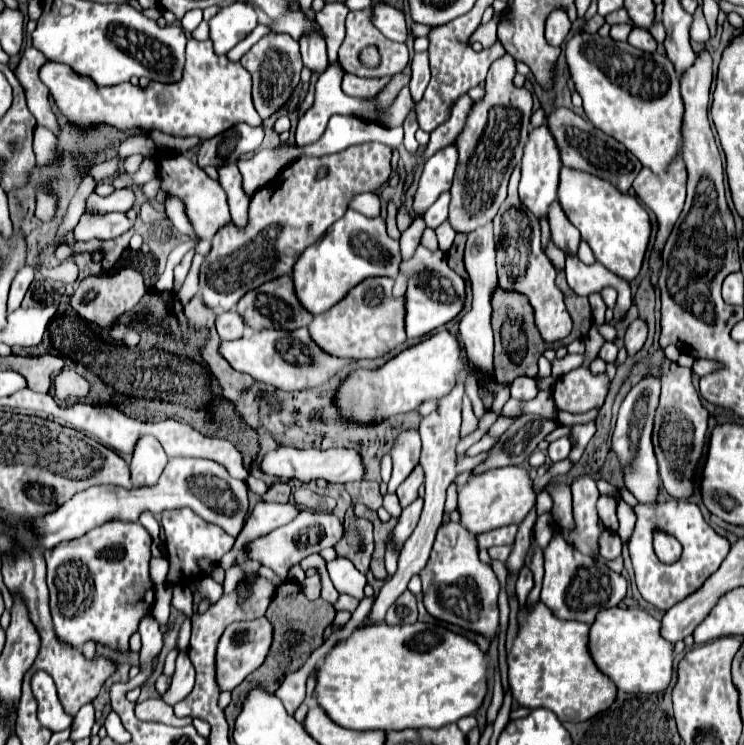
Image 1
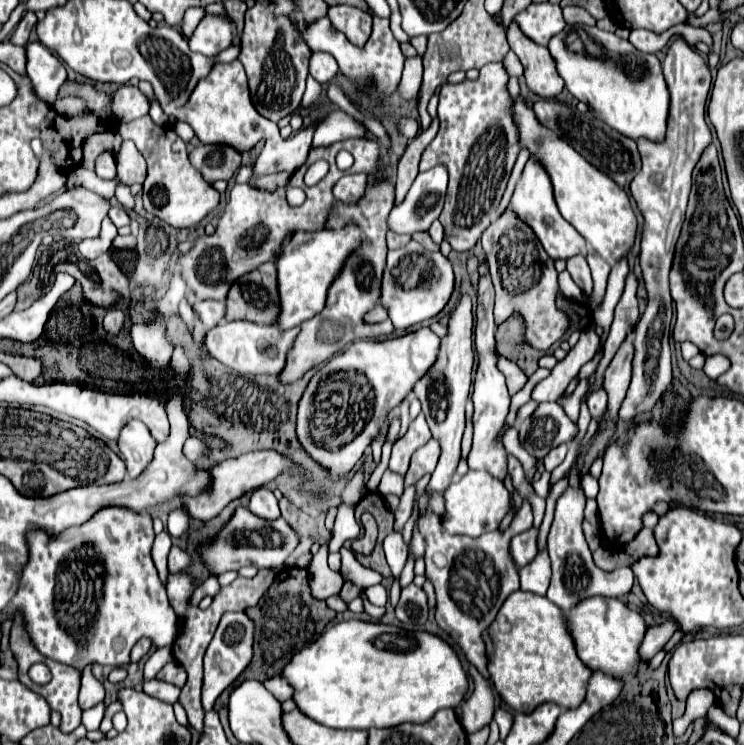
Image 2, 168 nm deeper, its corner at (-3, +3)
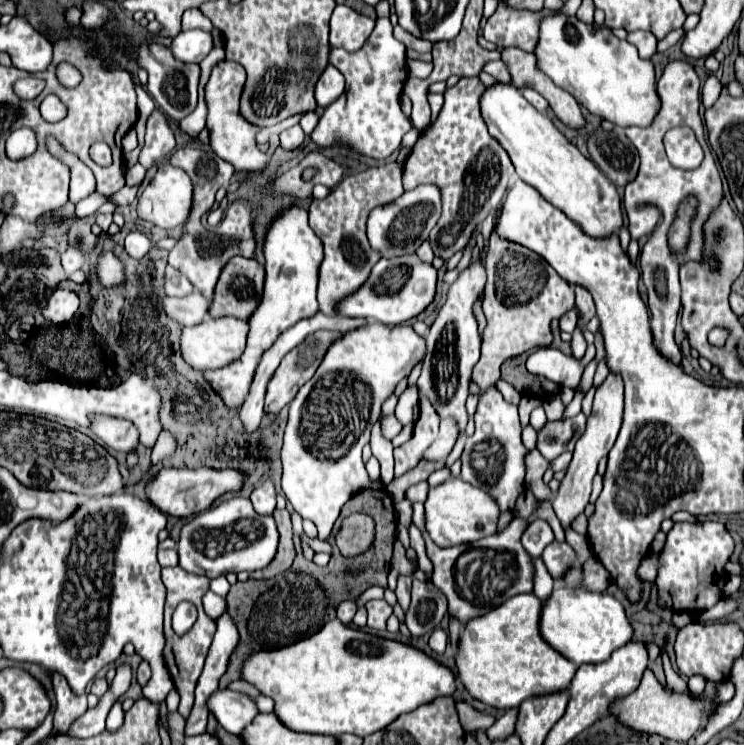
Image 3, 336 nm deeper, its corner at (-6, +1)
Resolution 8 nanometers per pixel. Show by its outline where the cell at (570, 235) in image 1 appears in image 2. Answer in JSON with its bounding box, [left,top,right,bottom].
[566,255,592,295]

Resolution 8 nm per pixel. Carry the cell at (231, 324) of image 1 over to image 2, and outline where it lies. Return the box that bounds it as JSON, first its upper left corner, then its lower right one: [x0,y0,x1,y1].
[194,299,226,329]

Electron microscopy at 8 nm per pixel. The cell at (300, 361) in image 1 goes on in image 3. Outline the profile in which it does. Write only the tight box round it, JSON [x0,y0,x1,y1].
[179,317,247,369]

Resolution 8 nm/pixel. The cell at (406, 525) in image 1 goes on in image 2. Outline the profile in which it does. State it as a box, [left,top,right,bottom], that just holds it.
[384,531,408,577]

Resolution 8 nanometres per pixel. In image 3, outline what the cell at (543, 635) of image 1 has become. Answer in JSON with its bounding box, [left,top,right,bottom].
[455,593,577,709]

